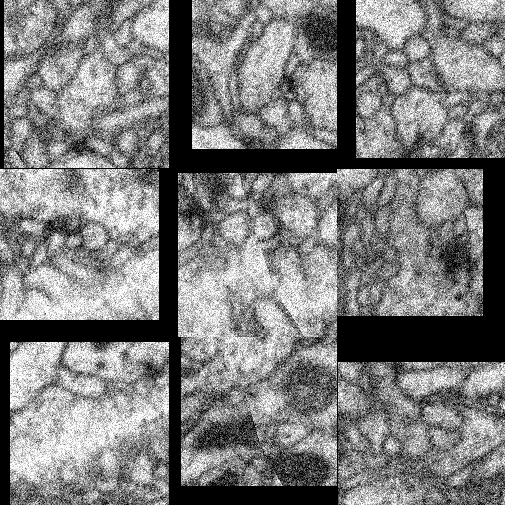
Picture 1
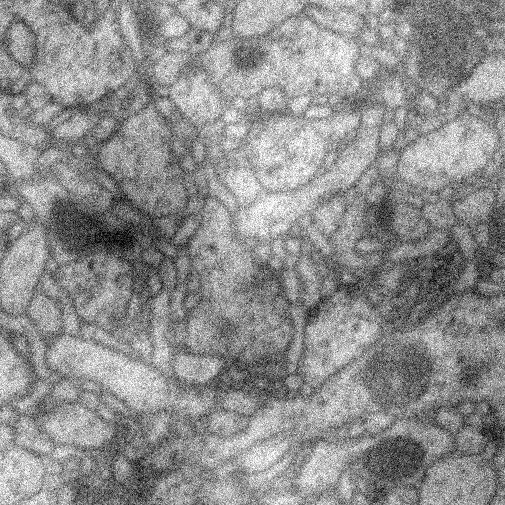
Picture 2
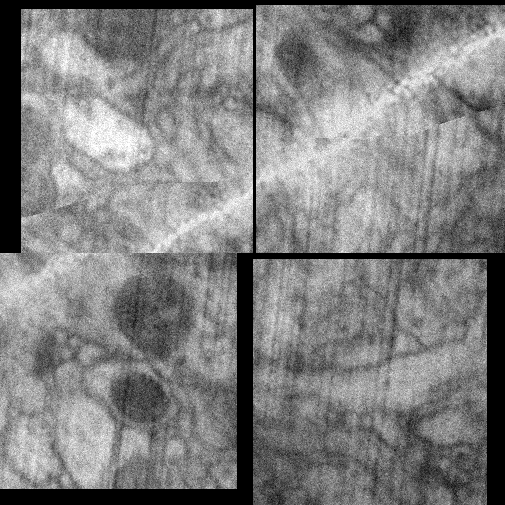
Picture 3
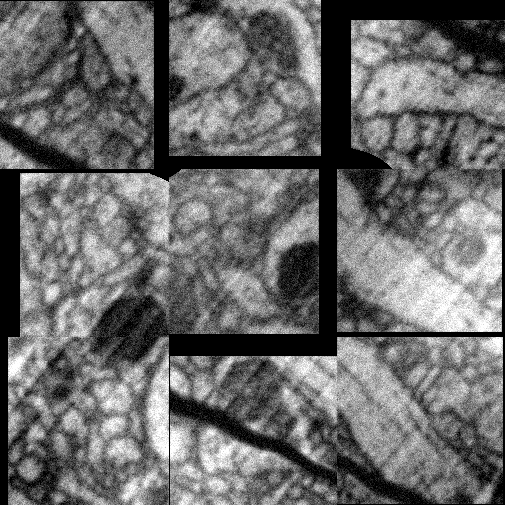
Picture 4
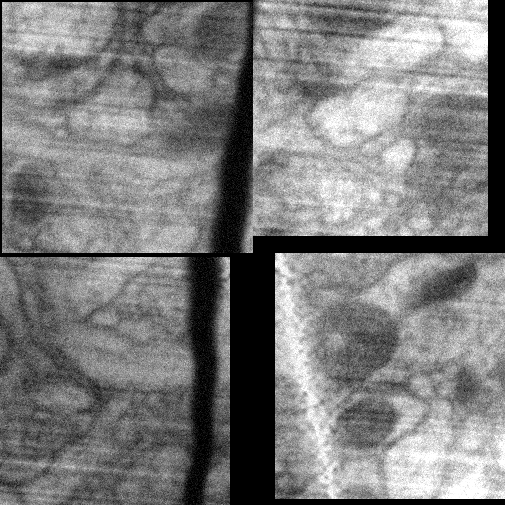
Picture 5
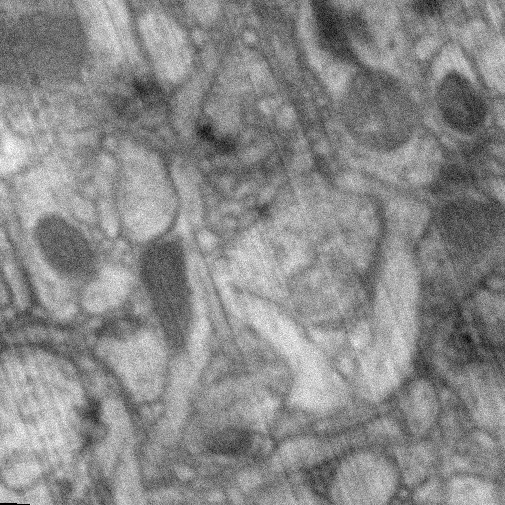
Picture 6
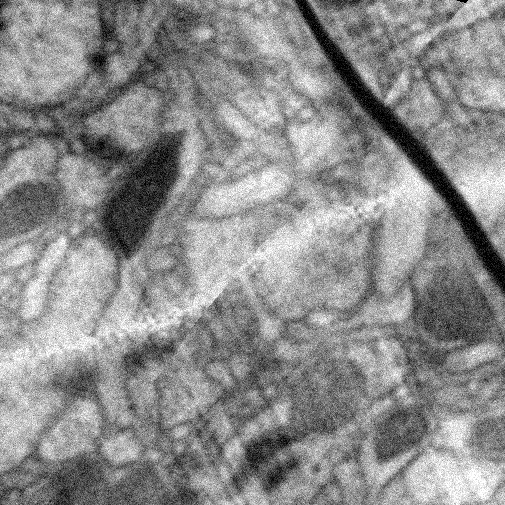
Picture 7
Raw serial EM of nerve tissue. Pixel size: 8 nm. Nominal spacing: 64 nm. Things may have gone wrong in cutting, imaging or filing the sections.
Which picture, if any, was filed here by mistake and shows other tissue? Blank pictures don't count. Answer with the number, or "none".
4

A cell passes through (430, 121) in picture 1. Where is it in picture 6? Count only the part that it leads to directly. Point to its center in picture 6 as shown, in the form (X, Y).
(464, 498)

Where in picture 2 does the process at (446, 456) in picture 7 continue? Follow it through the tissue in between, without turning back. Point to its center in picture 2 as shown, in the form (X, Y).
(454, 490)

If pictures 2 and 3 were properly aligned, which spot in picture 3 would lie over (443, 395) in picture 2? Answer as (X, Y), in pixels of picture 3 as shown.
(102, 331)

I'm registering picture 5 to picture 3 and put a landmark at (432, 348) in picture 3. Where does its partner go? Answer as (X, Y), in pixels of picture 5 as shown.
(77, 318)

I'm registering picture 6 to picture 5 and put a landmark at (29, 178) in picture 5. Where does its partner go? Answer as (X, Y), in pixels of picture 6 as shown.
(203, 436)

